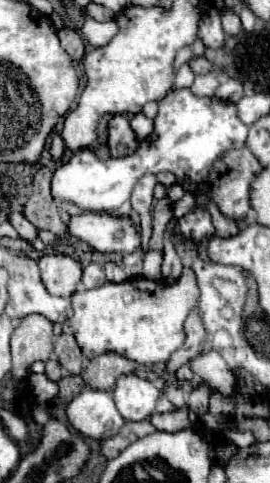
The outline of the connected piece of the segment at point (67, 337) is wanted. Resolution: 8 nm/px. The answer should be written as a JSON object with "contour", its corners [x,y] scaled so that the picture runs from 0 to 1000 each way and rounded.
{"contour":[[[230,689],[215,702],[207,702],[207,714],[200,714],[200,731],[230,756],[230,764],[244,772],[267,772],[267,776],[289,776],[304,764],[311,764],[311,735],[274,702],[274,694],[259,689]]]}

